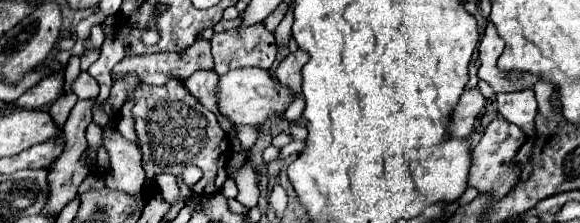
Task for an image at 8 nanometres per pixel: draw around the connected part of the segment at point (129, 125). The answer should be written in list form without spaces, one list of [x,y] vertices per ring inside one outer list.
[[[129,100],[123,110],[121,110],[121,120],[117,120],[117,130],[123,138],[127,138],[129,142],[133,144],[139,144],[137,140],[137,134],[135,134],[135,116],[133,116],[133,106],[135,106],[135,100]]]

